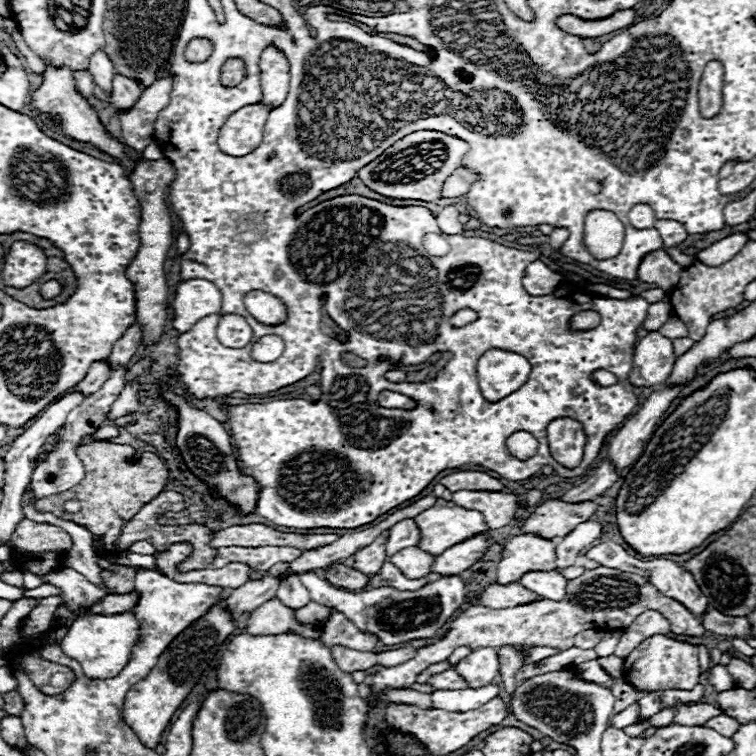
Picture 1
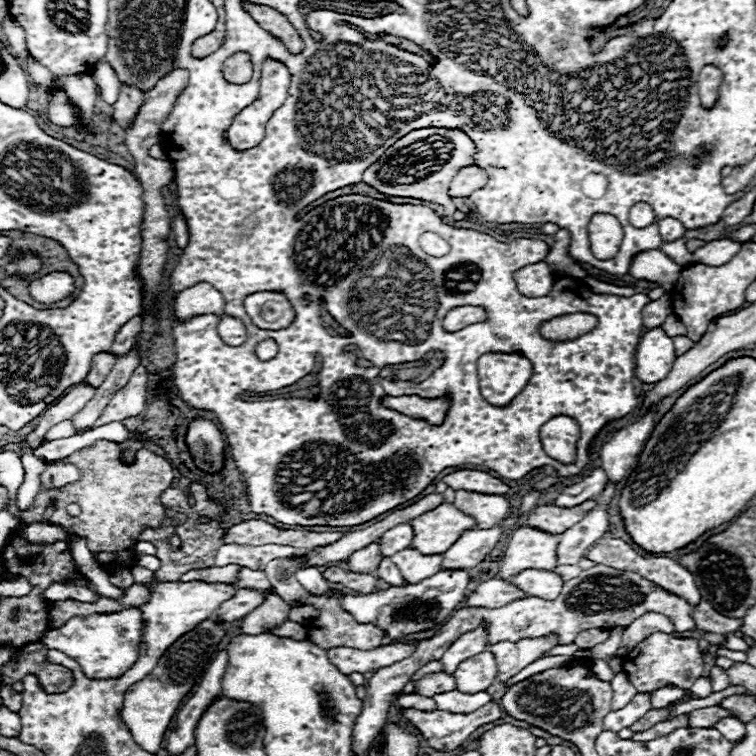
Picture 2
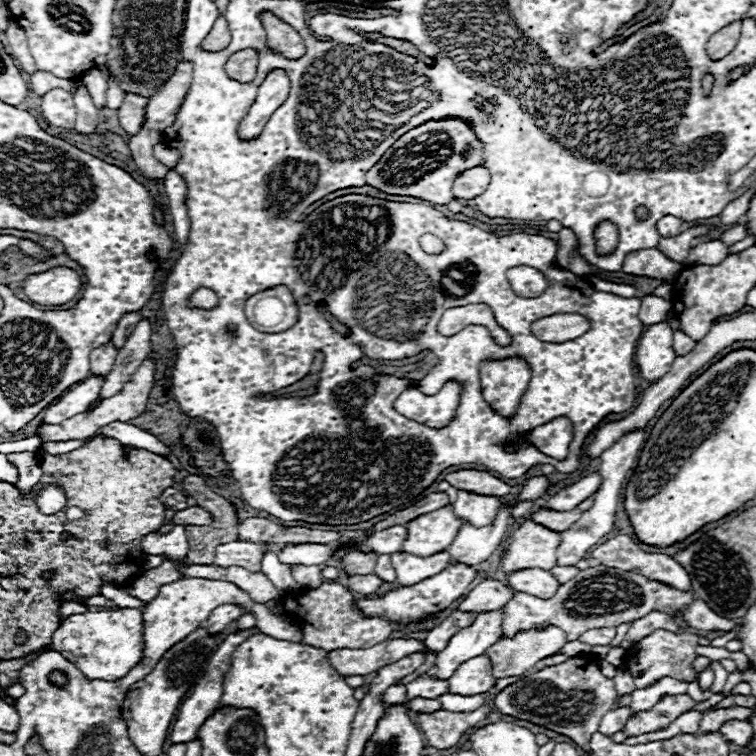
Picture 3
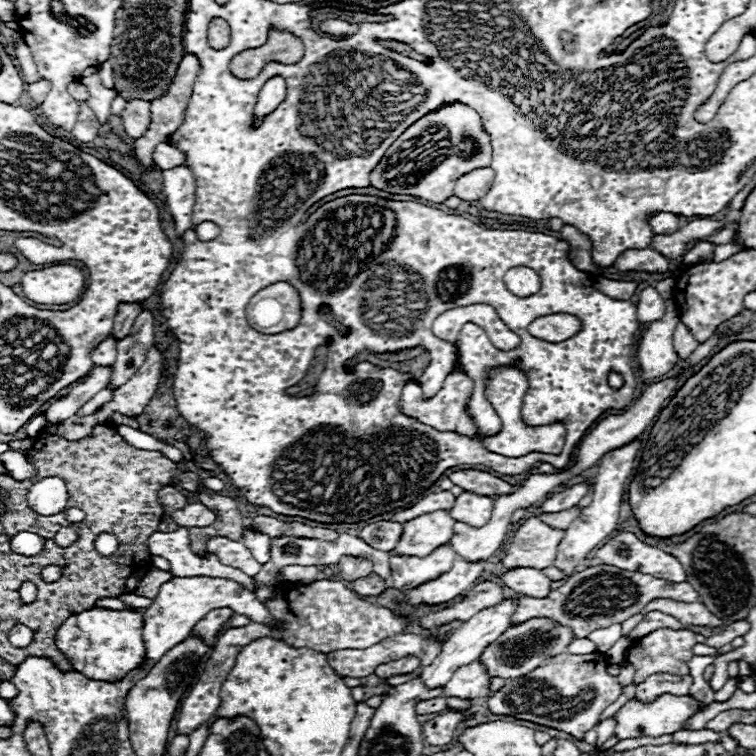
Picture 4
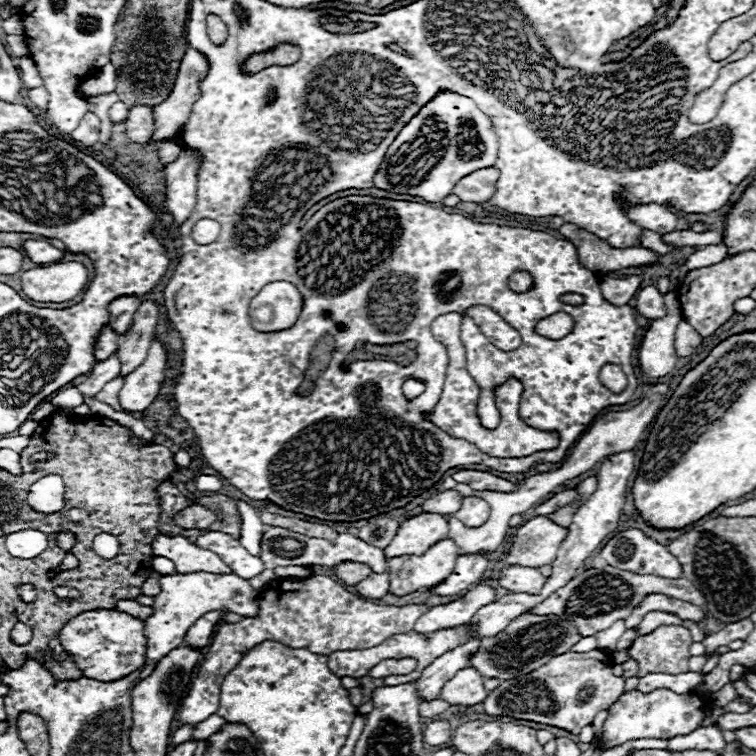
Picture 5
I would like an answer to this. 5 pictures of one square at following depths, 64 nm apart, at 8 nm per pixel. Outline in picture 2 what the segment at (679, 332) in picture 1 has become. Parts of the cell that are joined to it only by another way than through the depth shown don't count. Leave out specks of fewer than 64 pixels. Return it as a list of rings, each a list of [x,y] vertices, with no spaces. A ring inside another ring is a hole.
[[[670,314],[670,316],[666,318],[666,322],[662,324],[662,330],[664,330],[666,336],[670,336],[670,338],[674,338],[674,336],[686,336],[684,324],[682,324],[674,314]]]

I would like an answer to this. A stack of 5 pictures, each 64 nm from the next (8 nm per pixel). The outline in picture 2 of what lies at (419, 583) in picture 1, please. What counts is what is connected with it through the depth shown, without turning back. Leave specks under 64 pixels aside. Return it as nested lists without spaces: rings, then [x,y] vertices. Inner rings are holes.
[[[384,558],[376,570],[378,578],[382,578],[384,582],[392,584],[392,586],[408,586],[408,582],[402,578],[402,574],[398,572],[398,568],[392,564],[390,558]]]

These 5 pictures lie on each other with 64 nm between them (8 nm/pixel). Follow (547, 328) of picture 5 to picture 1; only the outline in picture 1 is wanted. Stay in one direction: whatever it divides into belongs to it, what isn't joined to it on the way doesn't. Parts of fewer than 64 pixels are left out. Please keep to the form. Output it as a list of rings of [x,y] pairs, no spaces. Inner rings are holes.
[[[582,310],[572,318],[572,328],[576,328],[576,330],[596,328],[596,318],[600,318],[600,316],[594,310]]]

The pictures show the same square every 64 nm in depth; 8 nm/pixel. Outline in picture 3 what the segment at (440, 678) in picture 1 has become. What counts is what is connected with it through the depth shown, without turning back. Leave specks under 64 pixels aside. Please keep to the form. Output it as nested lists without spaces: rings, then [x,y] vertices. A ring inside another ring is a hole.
[[[424,674],[424,676],[420,676],[420,678],[416,678],[414,682],[408,684],[408,696],[406,698],[416,698],[416,696],[436,698],[436,696],[448,692],[448,688],[450,688],[448,680],[436,680],[432,676]]]

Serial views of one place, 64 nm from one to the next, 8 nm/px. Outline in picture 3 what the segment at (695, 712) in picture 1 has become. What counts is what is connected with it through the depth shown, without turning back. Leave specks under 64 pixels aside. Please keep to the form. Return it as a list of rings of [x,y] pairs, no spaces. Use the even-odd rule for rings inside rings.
[[[718,708],[718,710],[708,710],[706,714],[702,714],[700,730],[702,732],[716,732],[728,720],[748,720],[750,716],[752,716],[750,708]]]

